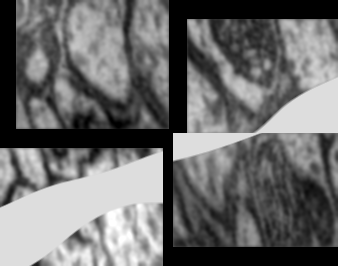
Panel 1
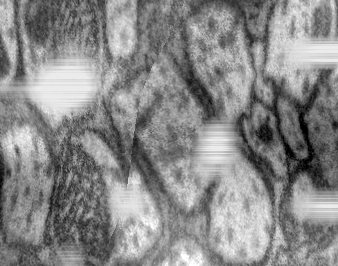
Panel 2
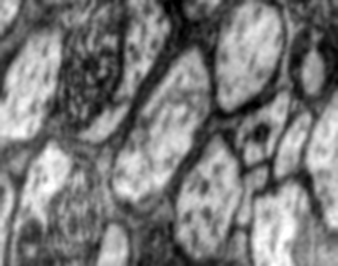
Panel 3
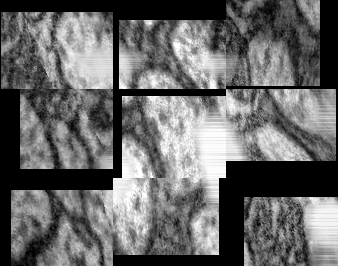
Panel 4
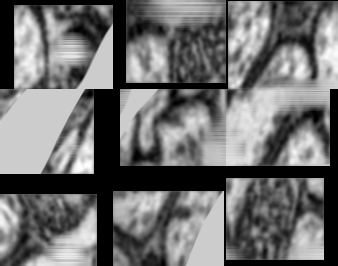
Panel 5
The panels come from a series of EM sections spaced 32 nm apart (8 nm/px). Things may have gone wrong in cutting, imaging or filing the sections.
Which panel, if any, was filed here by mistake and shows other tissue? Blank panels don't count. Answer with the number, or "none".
none

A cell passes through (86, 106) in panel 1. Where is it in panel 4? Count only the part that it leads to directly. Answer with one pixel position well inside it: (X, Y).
(102, 121)

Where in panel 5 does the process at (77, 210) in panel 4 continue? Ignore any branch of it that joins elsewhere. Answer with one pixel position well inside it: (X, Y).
(57, 162)

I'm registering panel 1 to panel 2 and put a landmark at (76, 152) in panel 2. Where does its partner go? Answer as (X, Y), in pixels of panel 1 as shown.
(264, 83)

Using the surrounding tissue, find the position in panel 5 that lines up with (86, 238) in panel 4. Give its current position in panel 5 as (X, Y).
(170, 115)

